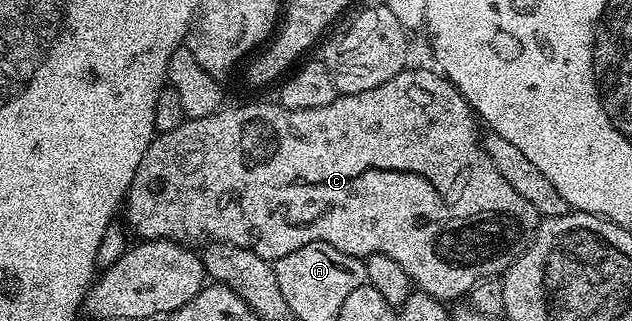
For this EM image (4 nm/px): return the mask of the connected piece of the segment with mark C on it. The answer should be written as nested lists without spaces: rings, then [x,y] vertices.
[[[405,69],[392,76],[392,80],[376,88],[368,88],[368,92],[335,96],[332,104],[324,104],[324,108],[289,110],[278,105],[277,101],[270,100],[226,109],[219,109],[217,114],[209,114],[203,118],[191,118],[182,122],[180,128],[172,128],[172,132],[158,134],[148,152],[144,152],[144,160],[140,160],[136,176],[132,176],[130,191],[126,193],[124,203],[125,225],[132,234],[134,229],[135,239],[172,238],[176,242],[185,243],[186,233],[194,238],[203,234],[206,240],[250,249],[256,256],[267,260],[288,256],[288,252],[296,252],[296,248],[304,248],[304,244],[327,242],[332,244],[332,248],[340,248],[340,252],[363,260],[373,254],[389,256],[396,260],[396,264],[400,264],[400,268],[404,268],[404,272],[408,272],[417,289],[449,303],[450,298],[458,298],[461,294],[462,297],[469,295],[477,282],[505,274],[507,268],[525,252],[526,245],[534,239],[538,230],[540,215],[536,208],[532,208],[532,204],[528,204],[528,200],[524,200],[524,196],[520,196],[520,192],[516,192],[516,188],[512,188],[512,184],[508,184],[504,176],[500,176],[485,145],[480,141],[480,134],[478,138],[479,123],[474,111],[461,92],[439,71]]]

